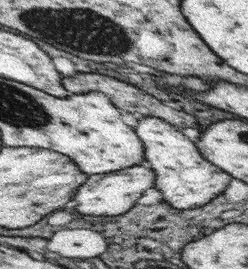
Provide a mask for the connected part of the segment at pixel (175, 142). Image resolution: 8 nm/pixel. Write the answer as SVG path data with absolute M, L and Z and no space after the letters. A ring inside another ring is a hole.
M153 116L140 118L136 122L136 134L144 138L144 154L148 154L152 170L156 170L156 188L162 192L164 201L174 208L186 210L204 206L220 196L232 180L230 174L204 160L196 146L183 133L178 132L174 125L166 124L164 119Z

